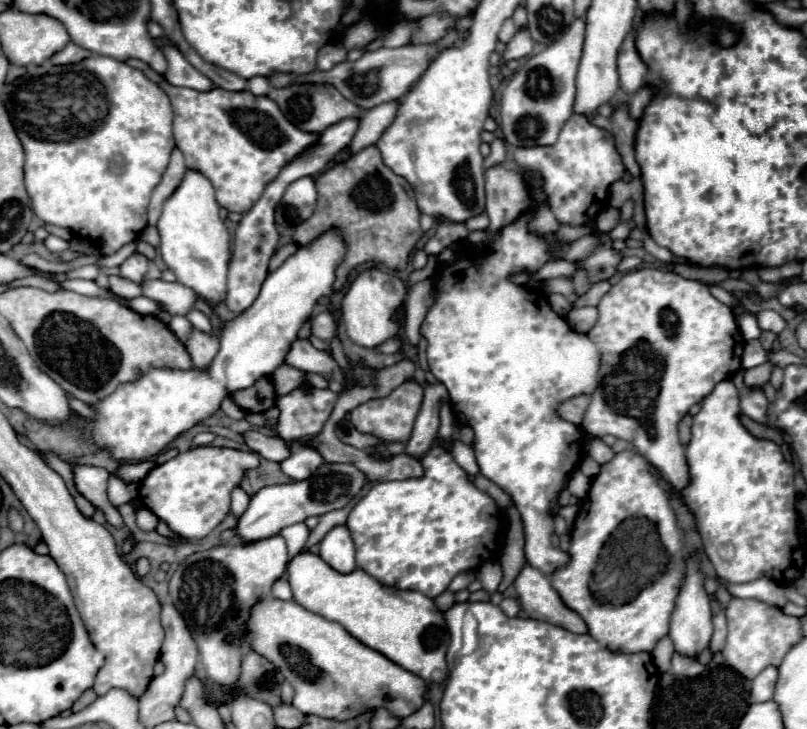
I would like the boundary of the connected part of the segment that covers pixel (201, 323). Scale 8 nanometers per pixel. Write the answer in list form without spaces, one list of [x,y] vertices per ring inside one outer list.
[[[192,310],[188,316],[186,316],[194,328],[198,328],[200,332],[212,332],[212,324],[210,324],[210,318],[204,316],[200,310]]]

